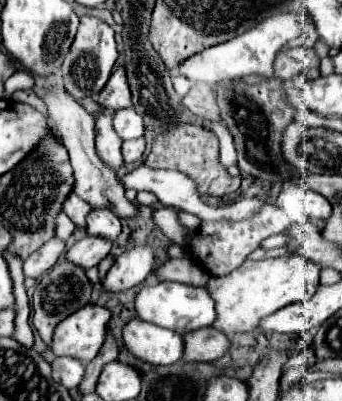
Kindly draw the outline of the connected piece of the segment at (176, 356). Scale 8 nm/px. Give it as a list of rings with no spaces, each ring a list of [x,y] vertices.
[[[138,317],[124,327],[124,343],[134,357],[154,365],[174,365],[184,355],[182,335]]]

